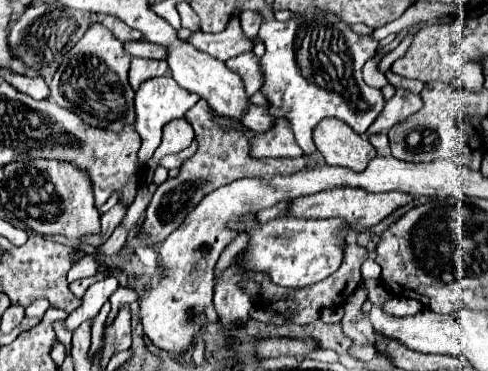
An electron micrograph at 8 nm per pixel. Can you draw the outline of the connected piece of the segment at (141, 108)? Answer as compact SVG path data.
M163 75L163 77L155 77L155 79L149 79L145 81L139 91L135 93L135 127L143 139L141 143L141 149L139 149L139 161L141 163L147 163L155 149L159 147L161 143L161 129L173 121L173 119L181 119L185 117L185 113L199 101L199 95L197 93L191 93L191 91L185 91L183 87L177 85L177 81L173 81L169 75Z

